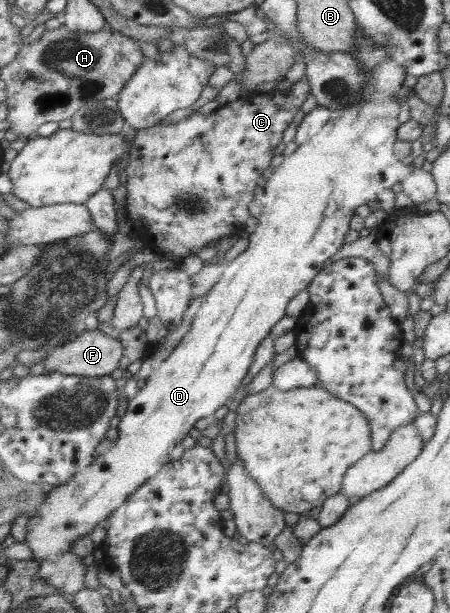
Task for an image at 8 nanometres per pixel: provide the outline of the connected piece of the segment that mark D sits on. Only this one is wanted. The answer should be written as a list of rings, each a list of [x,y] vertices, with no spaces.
[[[364,35],[362,40],[359,40],[357,50],[352,53],[354,59],[362,61],[366,71],[368,71],[370,84],[368,88],[365,88],[364,96],[360,100],[360,104],[356,106],[350,106],[345,111],[332,113],[331,119],[328,124],[308,143],[299,145],[296,152],[292,156],[285,158],[285,161],[281,165],[275,165],[274,170],[266,177],[262,187],[264,188],[263,194],[258,197],[259,202],[263,208],[261,215],[253,222],[251,227],[251,234],[248,236],[249,247],[239,254],[233,261],[227,264],[223,275],[220,280],[214,285],[214,288],[207,292],[205,295],[206,300],[202,303],[197,314],[193,318],[191,329],[183,336],[182,340],[175,346],[175,349],[169,354],[169,357],[163,361],[159,368],[151,374],[146,380],[145,385],[139,389],[137,395],[128,400],[127,410],[120,418],[119,425],[117,426],[118,437],[111,442],[111,447],[108,447],[101,455],[96,454],[94,462],[90,466],[84,468],[79,473],[76,473],[71,479],[66,479],[62,484],[53,486],[53,489],[47,495],[45,503],[36,511],[34,516],[30,517],[30,526],[28,526],[28,538],[26,538],[26,544],[33,552],[32,558],[38,562],[44,561],[45,558],[51,558],[53,554],[59,552],[68,552],[70,548],[78,539],[90,535],[92,530],[96,526],[104,527],[108,517],[114,513],[114,511],[120,509],[128,498],[146,482],[149,478],[156,476],[160,470],[164,468],[165,464],[168,464],[170,460],[170,452],[174,448],[175,444],[180,444],[184,440],[184,436],[188,436],[188,432],[194,428],[194,424],[206,416],[212,416],[216,410],[220,410],[222,406],[228,406],[228,400],[236,394],[236,390],[240,388],[244,378],[251,372],[252,363],[255,361],[255,354],[259,346],[264,340],[267,340],[272,332],[272,328],[284,318],[287,314],[287,307],[293,298],[296,298],[300,292],[305,288],[308,288],[312,281],[319,276],[319,272],[328,263],[338,250],[345,245],[345,238],[347,238],[348,232],[351,229],[351,220],[355,216],[356,208],[362,206],[362,204],[368,204],[370,200],[376,200],[378,194],[386,188],[399,189],[404,179],[411,173],[411,169],[407,165],[403,165],[402,161],[396,157],[395,154],[395,142],[399,139],[399,126],[398,114],[400,114],[400,106],[403,103],[396,94],[402,86],[404,86],[404,78],[406,78],[406,70],[400,66],[399,62],[396,62],[390,54],[390,48],[388,46],[380,46]]]

